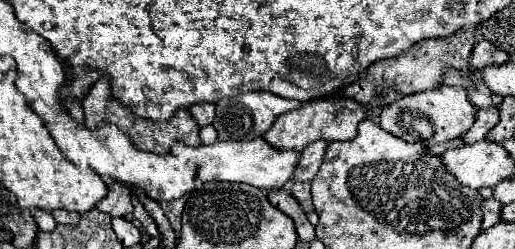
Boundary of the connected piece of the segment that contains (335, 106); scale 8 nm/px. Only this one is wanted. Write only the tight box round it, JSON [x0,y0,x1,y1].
[264,96,366,150]

